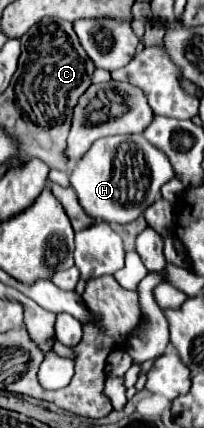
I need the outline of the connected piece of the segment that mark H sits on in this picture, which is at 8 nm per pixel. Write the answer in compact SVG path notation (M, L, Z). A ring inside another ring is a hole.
M141 133L113 135L97 139L77 161L71 173L71 187L75 189L83 209L93 219L107 223L131 223L159 197L161 185L173 177L173 165L165 159L165 153L161 153L155 145L149 145Z

